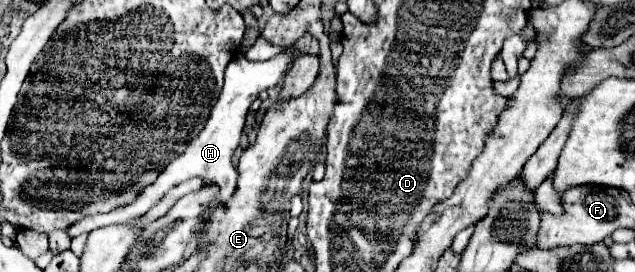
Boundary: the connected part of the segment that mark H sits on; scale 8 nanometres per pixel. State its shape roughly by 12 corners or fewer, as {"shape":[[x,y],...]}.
{"shape":[[300,52],[272,62],[236,54],[206,126],[134,202],[86,216],[68,236],[144,216],[188,178],[230,198],[248,108]]}

